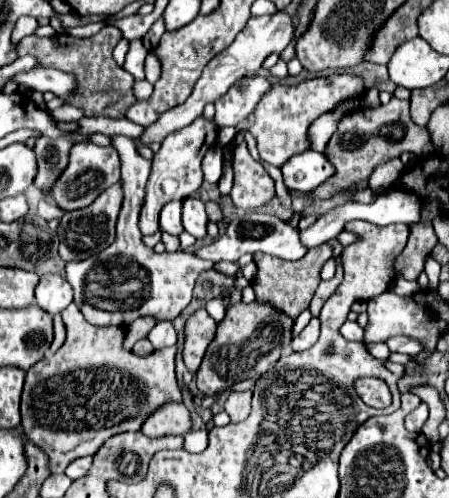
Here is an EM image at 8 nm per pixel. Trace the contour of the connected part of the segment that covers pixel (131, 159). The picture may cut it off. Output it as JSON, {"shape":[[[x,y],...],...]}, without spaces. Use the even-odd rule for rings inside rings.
{"shape":[[[117,135],[111,137],[111,141],[121,157],[121,181],[125,189],[125,201],[117,221],[117,239],[95,255],[97,261],[91,257],[83,261],[69,261],[65,267],[67,281],[75,291],[75,305],[93,325],[131,325],[131,321],[143,315],[155,315],[159,321],[171,321],[189,305],[197,275],[213,263],[185,251],[157,255],[143,243],[143,235],[139,231],[139,211],[143,207],[151,163],[135,151],[133,139]]]}

